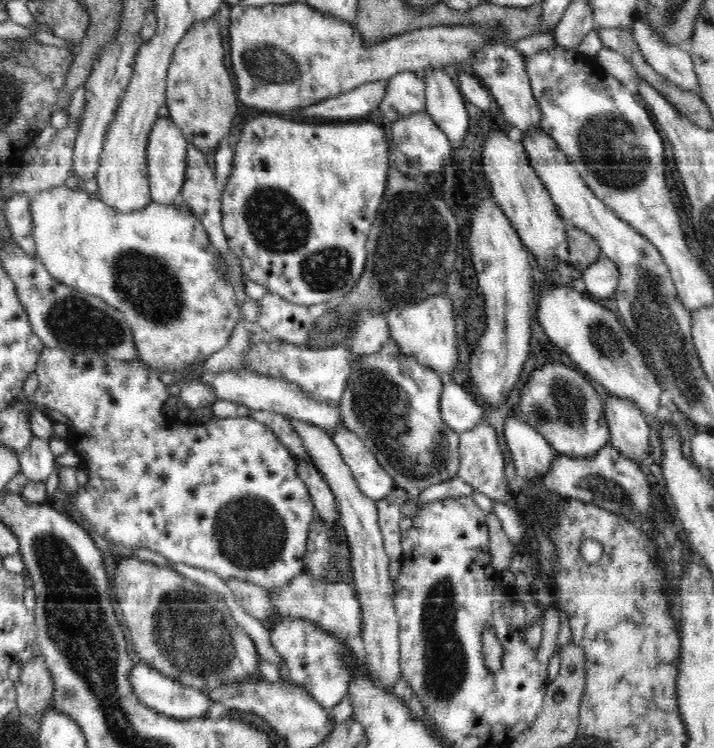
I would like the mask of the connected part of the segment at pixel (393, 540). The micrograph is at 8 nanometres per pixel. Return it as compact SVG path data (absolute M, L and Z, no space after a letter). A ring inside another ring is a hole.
M395 486L394 490L383 500L376 501L378 512L378 524L382 534L383 546L390 560L390 581L395 584L400 571L400 560L402 558L402 531L398 524L403 518L402 506L411 497L404 488Z

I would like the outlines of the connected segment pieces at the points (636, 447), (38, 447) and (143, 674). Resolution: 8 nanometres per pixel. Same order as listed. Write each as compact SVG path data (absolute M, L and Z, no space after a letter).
M610 396L604 402L604 416L609 426L609 444L625 457L643 461L650 454L650 420L634 400Z
M33 436L30 444L19 454L21 473L32 482L45 482L56 468L56 457L48 443L49 439Z
M139 662L131 668L128 676L133 694L144 707L172 719L187 721L190 719L206 717L208 710L214 704L208 692L184 686L182 683L149 667L146 663Z

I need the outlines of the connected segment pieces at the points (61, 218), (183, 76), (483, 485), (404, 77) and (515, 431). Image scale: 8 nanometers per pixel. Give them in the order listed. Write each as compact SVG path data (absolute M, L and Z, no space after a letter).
M66 185L55 186L54 188L31 194L29 212L31 212L33 226L31 235L35 240L35 256L37 259L44 264L48 273L62 284L78 291L99 296L110 306L123 312L124 319L130 325L130 331L134 335L140 360L145 362L150 368L160 372L184 370L188 365L204 362L207 356L218 352L218 350L228 344L231 332L234 330L240 314L236 304L236 296L233 294L233 288L228 282L228 277L222 277L218 251L213 248L204 225L192 213L185 212L183 208L179 208L174 202L172 204L158 204L155 200L152 200L152 203L148 204L147 208L142 208L139 212L115 212L115 210L111 210L111 208L101 202L92 187L82 187L76 191L66 187Z
M216 18L203 20L193 24L188 34L176 45L172 63L167 71L166 106L171 122L174 122L188 144L192 144L204 154L215 151L230 135L232 122L236 116L238 100L234 91L232 74L226 68L226 52L224 38L220 32L220 22Z
M489 419L459 434L459 455L460 468L457 477L469 484L474 491L506 505L512 492L507 489L507 481L504 480L504 457L496 439L494 424L489 423Z
M407 71L388 80L378 110L384 114L385 120L394 122L412 113L424 113L425 108L424 79Z
M514 414L512 418L502 420L504 423L504 436L512 456L514 456L514 464L516 464L516 472L518 478L522 478L522 482L530 480L538 474L548 472L552 460L555 459L557 452L548 444L548 441L528 423L526 423L518 414Z

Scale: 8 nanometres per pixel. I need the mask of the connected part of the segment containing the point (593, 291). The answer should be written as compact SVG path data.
M599 258L582 271L582 280L590 298L603 303L612 300L620 280L618 265L610 259Z

